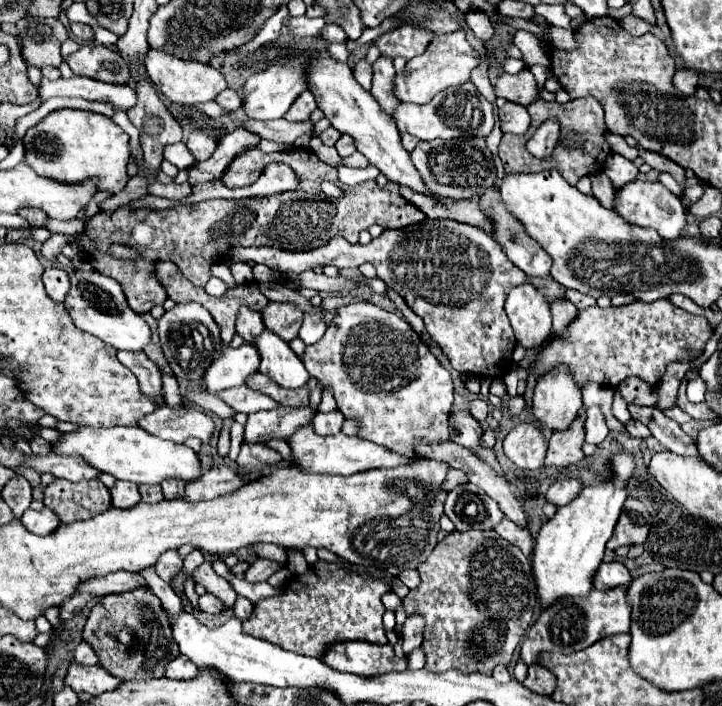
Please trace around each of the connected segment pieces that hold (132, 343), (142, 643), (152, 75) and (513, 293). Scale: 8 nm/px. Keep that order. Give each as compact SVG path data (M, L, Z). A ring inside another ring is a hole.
M73 271L71 273L71 291L65 299L65 309L71 315L75 327L103 339L107 345L115 349L125 351L143 351L151 343L151 327L145 323L145 319L135 313L125 293L121 293L121 285L115 279L109 279L107 275L101 275L97 271Z
M147 587L105 595L87 617L83 641L93 647L99 657L99 665L121 681L163 677L169 659L179 655L179 647L173 639L173 629L169 629L169 615L163 611L161 601ZM157 609L159 621L141 621L141 613L157 613Z
M149 51L143 61L149 79L155 83L159 93L171 101L181 105L197 105L197 103L209 103L215 101L215 97L225 91L229 85L225 83L225 77L211 65L203 65L199 61L183 61L173 55L165 55L163 51Z
M531 283L517 285L509 291L505 311L515 331L515 339L525 349L537 349L551 335L551 311L545 295Z

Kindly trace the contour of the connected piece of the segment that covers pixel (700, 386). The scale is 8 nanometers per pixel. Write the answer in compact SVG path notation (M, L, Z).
M697 377L697 379L691 379L687 383L686 395L689 397L689 401L693 403L701 403L705 399L705 383Z

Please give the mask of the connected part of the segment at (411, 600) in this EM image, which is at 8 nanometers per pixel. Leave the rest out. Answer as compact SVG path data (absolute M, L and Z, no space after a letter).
M453 531L437 543L417 571L421 575L421 585L409 591L403 599L403 607L407 615L421 615L425 619L425 639L421 645L427 657L425 669L433 673L455 669L465 675L491 675L495 665L509 665L515 647L533 623L537 605L537 589L529 559L517 547L505 543L495 531Z

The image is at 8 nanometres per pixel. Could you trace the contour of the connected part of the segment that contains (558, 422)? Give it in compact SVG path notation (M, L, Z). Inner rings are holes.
M557 367L537 381L531 411L551 433L569 429L581 407L581 391L565 367Z

